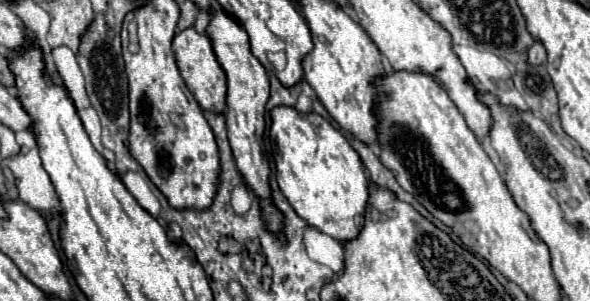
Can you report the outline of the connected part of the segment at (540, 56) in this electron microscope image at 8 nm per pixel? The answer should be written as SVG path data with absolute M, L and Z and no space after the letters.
M536 41L536 43L530 47L530 51L528 51L528 61L530 61L532 65L542 65L542 63L546 63L546 49L544 49L544 45L542 45L540 41Z

